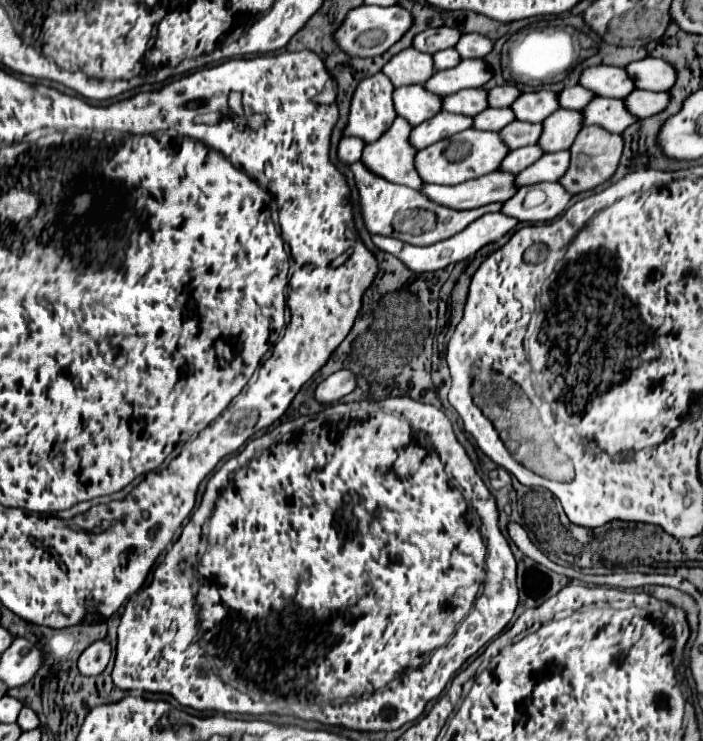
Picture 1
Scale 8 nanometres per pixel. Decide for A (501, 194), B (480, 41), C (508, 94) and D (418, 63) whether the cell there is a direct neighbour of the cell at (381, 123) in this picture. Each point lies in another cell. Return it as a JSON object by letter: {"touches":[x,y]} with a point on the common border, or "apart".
{"A":"apart","B":"apart","C":"apart","D":{"touches":[389,78]}}

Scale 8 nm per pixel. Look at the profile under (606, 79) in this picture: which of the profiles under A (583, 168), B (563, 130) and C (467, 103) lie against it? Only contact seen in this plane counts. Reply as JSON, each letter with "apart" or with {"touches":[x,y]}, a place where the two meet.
{"A":"apart","B":"apart","C":"apart"}

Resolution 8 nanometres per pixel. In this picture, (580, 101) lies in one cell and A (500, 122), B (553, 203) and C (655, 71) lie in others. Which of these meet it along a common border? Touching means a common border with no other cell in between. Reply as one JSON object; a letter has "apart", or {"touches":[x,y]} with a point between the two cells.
{"A":"apart","B":"apart","C":"apart"}

